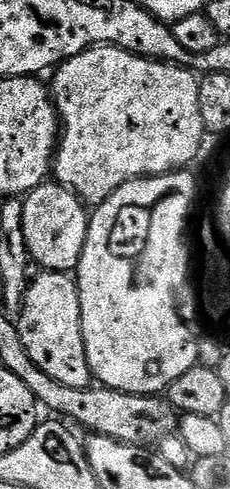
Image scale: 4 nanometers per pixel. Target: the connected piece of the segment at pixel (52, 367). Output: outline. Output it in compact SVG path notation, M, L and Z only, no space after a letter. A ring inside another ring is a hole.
M42 272L39 275L27 288L22 313L16 318L20 340L36 368L52 376L52 380L68 388L91 389L92 375L84 352L78 283L66 272Z

